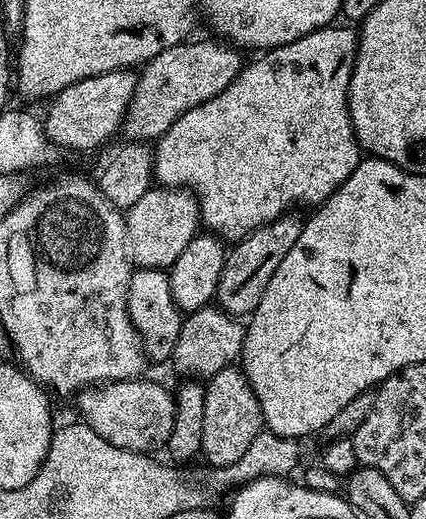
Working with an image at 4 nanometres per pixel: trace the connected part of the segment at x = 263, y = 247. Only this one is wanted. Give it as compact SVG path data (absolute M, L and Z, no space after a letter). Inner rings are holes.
M282 213L278 219L264 223L244 239L234 242L226 254L223 273L219 277L219 285L215 296L222 310L234 317L248 317L263 298L263 289L267 289L267 281L271 281L271 273L279 269L279 261L287 253L291 253L291 245L299 241L299 233L303 226L302 216L294 213Z

